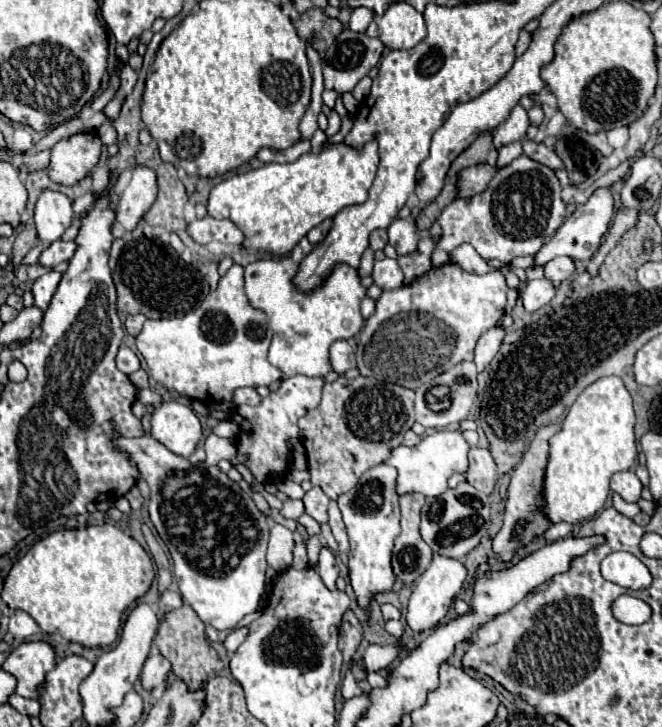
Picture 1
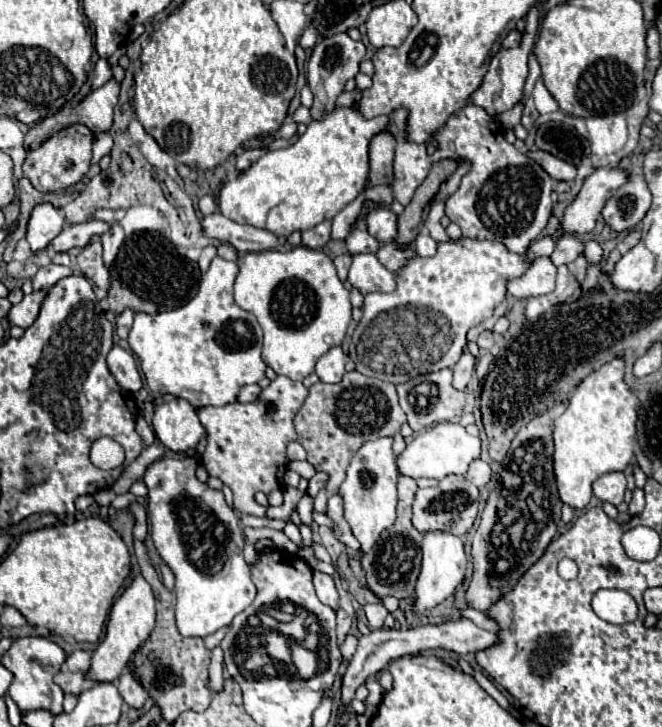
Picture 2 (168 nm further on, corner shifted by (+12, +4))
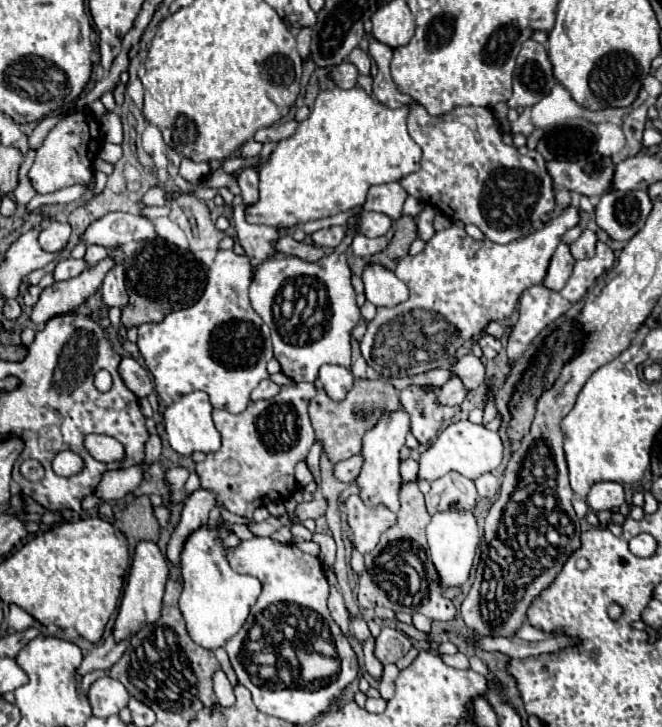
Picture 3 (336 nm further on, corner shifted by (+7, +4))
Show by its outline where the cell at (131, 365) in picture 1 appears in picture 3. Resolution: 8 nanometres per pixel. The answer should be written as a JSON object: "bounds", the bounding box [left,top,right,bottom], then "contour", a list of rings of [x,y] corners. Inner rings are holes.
{"bounds":[119,355,153,399],"contour":[[[125,355],[119,363],[119,375],[123,383],[141,399],[147,397],[153,391],[153,383],[149,377],[149,371],[131,355]]]}

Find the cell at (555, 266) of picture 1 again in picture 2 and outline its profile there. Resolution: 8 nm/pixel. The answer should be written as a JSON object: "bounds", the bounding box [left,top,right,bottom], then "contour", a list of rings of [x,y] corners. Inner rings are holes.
{"bounds":[550,235,584,267],"contour":[[[564,235],[564,237],[558,241],[558,245],[556,245],[554,253],[550,255],[550,259],[552,259],[552,263],[554,263],[556,267],[560,267],[560,265],[564,265],[564,263],[572,263],[578,255],[582,255],[582,251],[584,251],[584,243],[582,243],[578,237],[574,237],[574,235]]]}

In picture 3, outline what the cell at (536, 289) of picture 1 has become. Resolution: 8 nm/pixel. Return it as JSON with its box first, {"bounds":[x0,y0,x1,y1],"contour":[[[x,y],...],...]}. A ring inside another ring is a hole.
{"bounds":[543,243,575,291],"contour":[[[561,243],[549,261],[549,269],[543,279],[543,287],[551,289],[551,291],[561,291],[573,271],[573,263],[575,261],[569,253],[569,245]]]}

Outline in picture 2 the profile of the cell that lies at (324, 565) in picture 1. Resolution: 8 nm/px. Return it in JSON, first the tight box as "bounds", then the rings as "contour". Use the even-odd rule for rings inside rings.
{"bounds":[314,571,340,611],"contour":[[[314,571],[314,587],[316,587],[316,593],[318,593],[318,599],[332,607],[334,611],[338,611],[340,607],[340,597],[338,597],[338,591],[334,587],[334,581],[330,575],[322,575],[318,571]]]}

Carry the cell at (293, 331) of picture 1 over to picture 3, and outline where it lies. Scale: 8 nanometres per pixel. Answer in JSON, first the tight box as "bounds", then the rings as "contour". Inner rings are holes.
{"bounds":[249,255,361,381],"contour":[[[327,255],[319,261],[305,261],[301,257],[269,257],[255,267],[253,281],[249,287],[249,299],[253,309],[261,315],[265,325],[271,329],[273,353],[281,363],[281,371],[293,381],[315,381],[317,371],[323,363],[337,363],[343,367],[351,365],[351,331],[361,319],[355,291],[351,287],[351,269],[345,255]]]}

